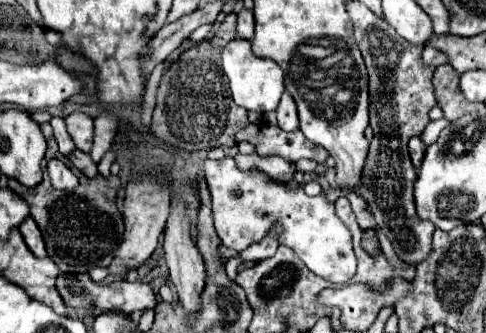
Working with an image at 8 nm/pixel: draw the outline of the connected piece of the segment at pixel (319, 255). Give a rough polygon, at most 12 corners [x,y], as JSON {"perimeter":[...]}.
{"perimeter":[[228,156],[206,160],[214,228],[242,252],[280,226],[314,274],[356,274],[352,234],[322,194]]}

